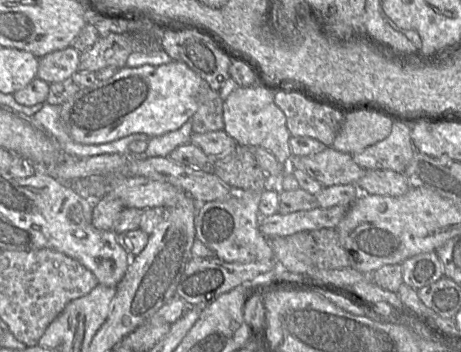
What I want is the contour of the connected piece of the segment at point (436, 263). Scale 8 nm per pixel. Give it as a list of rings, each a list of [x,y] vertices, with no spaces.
[[[436,251],[420,253],[401,263],[403,283],[420,289],[443,276],[443,268]]]

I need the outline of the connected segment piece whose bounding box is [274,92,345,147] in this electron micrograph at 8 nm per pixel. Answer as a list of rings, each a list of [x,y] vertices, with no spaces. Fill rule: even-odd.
[[[276,92],[274,103],[284,113],[291,136],[310,137],[327,147],[332,146],[345,118],[338,110],[300,94]]]

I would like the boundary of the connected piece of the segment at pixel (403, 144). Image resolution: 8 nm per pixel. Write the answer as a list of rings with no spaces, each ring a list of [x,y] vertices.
[[[393,122],[388,137],[352,154],[352,158],[364,170],[390,169],[403,173],[414,154],[411,127]]]

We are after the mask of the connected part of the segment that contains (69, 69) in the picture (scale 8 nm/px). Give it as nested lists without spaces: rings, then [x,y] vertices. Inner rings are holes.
[[[72,46],[39,58],[37,78],[53,84],[62,82],[79,70],[80,52]]]

